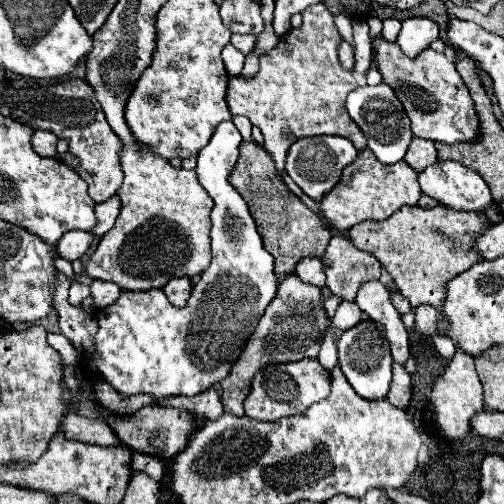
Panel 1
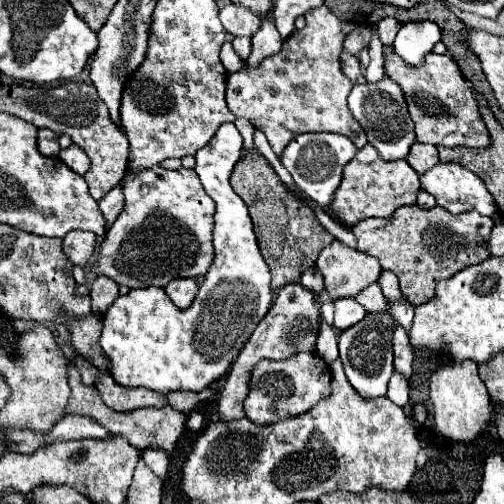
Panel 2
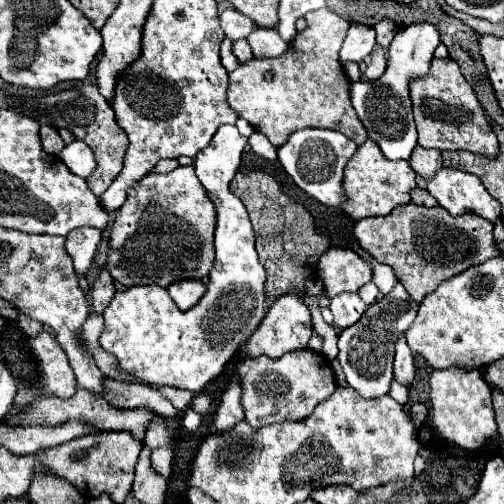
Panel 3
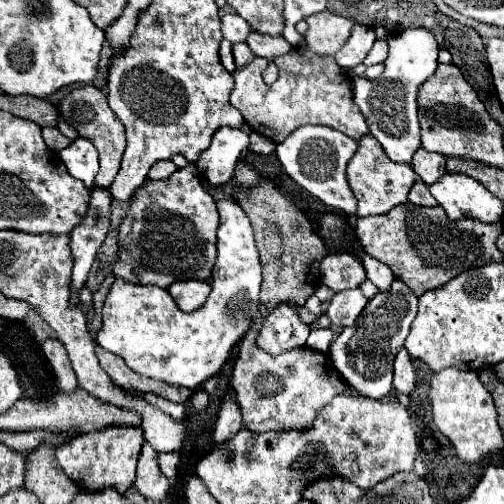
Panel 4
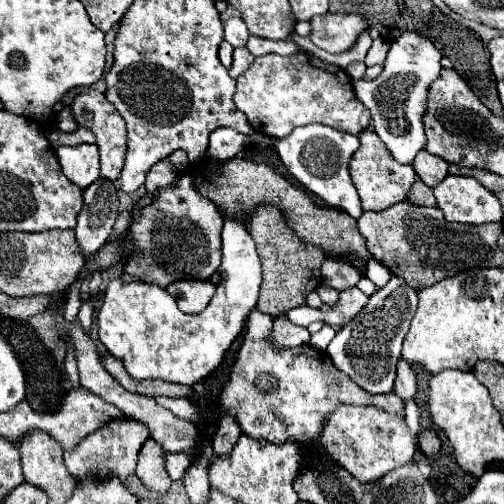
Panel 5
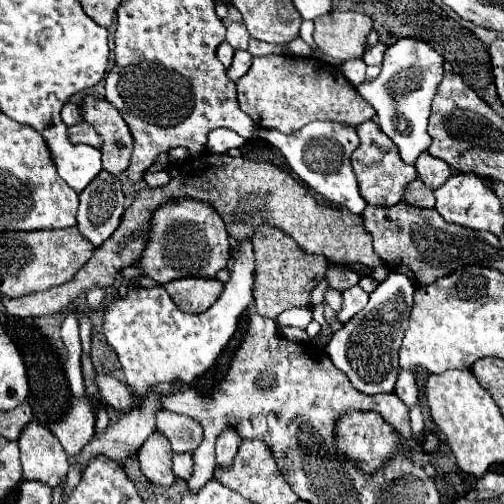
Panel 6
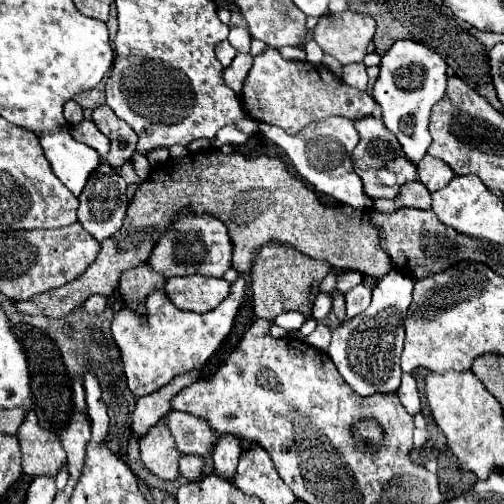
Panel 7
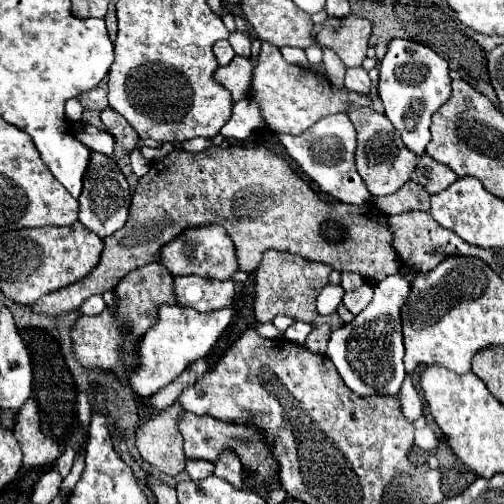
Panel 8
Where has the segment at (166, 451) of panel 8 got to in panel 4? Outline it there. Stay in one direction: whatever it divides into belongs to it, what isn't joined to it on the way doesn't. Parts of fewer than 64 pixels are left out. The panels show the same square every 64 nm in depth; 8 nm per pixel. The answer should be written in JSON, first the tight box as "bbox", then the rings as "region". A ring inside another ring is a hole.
{"bbox":[134,444,170,502],"region":[[[150,444],[142,446],[134,488],[138,490],[138,494],[142,494],[144,498],[154,500],[154,502],[160,502],[170,490],[170,482],[160,472],[158,462],[156,462],[156,450]]]}

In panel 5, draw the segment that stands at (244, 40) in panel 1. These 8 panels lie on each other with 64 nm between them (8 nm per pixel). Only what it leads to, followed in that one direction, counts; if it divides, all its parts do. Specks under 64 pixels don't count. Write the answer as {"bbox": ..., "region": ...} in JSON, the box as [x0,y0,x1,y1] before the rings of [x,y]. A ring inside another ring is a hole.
{"bbox":[228,48,254,78],"region":[[[234,48],[234,62],[232,62],[232,68],[228,70],[232,78],[238,78],[244,70],[250,68],[254,56],[248,52],[248,48]]]}

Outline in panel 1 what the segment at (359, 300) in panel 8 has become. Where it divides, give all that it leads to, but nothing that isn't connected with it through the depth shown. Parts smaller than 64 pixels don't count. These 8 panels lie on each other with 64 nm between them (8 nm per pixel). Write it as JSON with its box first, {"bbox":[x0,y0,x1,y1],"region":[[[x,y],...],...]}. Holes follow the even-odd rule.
{"bbox":[332,302,360,330],"region":[[[342,302],[332,318],[332,324],[340,330],[348,330],[360,322],[360,308],[356,302]]]}

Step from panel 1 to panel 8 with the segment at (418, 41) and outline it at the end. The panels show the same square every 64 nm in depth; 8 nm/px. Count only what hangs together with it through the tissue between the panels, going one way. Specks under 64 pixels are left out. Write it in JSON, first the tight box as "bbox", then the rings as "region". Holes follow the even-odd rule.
{"bbox":[378,38,450,156],"region":[[[396,38],[390,42],[386,56],[380,62],[378,96],[384,104],[384,114],[392,122],[394,130],[400,132],[402,142],[410,152],[422,156],[430,142],[430,120],[432,114],[450,98],[450,76],[448,64],[428,46],[412,40]]]}

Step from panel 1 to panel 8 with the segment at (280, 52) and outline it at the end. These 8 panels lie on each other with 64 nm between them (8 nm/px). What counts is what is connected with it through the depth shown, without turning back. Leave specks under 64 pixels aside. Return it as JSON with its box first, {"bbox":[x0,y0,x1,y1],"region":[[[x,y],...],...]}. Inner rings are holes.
{"bbox":[250,14,372,134],"region":[[[356,14],[344,18],[326,18],[317,40],[339,56],[347,68],[358,67],[366,58],[372,22]],[[262,42],[262,52],[258,54],[258,62],[254,66],[250,96],[256,100],[266,124],[272,130],[288,134],[300,134],[328,114],[348,112],[348,108],[372,106],[372,100],[366,94],[350,92],[348,88],[338,88],[330,84],[326,76],[316,74],[310,68],[286,64],[280,56],[280,50],[268,42]]]}

